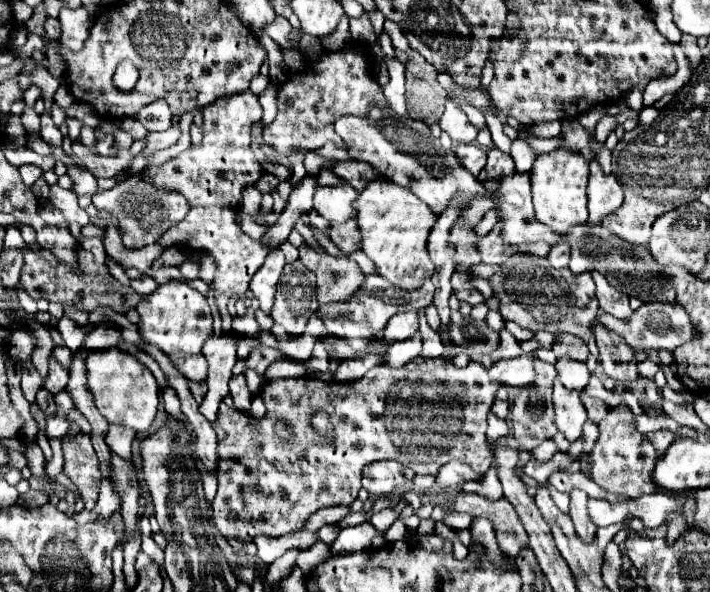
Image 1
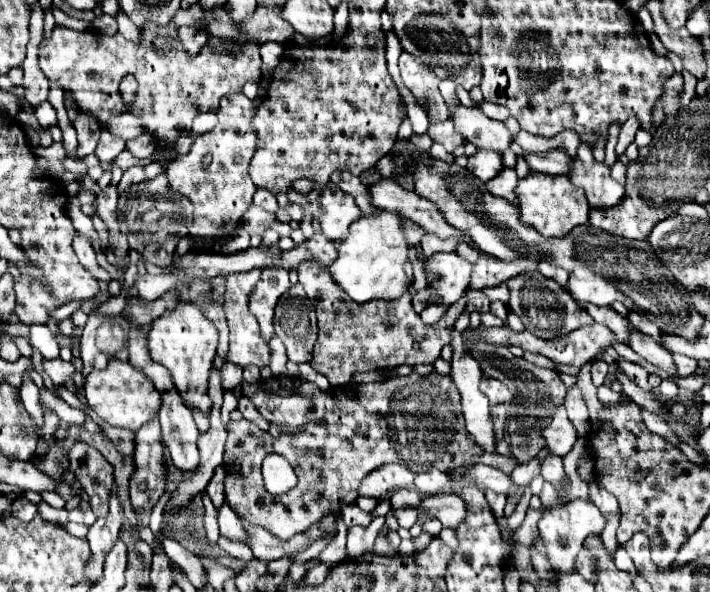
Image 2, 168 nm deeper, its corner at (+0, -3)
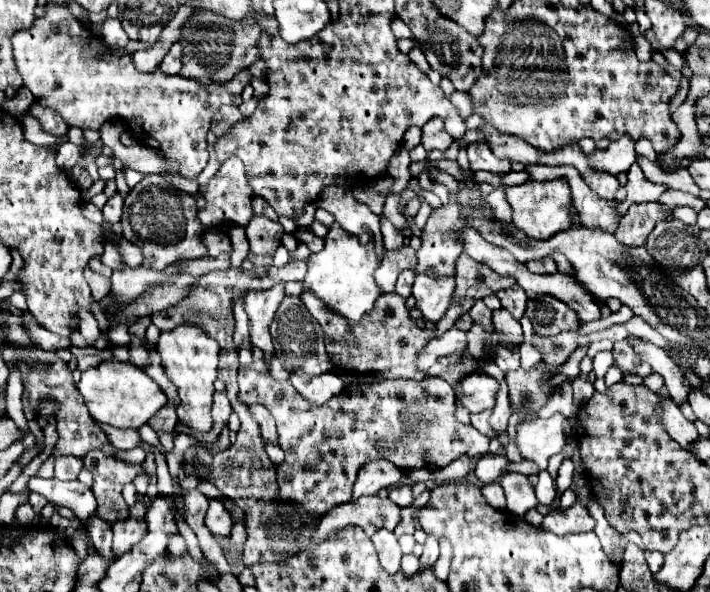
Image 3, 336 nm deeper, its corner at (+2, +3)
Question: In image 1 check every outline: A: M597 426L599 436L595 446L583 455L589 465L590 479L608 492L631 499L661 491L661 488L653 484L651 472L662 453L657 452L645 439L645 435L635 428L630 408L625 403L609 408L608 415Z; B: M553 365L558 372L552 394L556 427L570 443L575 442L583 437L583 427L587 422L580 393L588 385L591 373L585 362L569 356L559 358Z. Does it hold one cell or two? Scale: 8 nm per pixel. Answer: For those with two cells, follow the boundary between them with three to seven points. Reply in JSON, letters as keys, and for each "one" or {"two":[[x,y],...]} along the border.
{"A":"one","B":{"two":[[558,376],[560,381],[568,388],[580,391]]}}

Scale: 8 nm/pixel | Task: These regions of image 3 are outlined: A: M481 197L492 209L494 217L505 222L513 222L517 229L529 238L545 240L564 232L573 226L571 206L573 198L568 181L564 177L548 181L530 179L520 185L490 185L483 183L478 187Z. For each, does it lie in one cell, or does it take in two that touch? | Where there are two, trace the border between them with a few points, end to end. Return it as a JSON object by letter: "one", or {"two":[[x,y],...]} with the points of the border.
{"A":{"two":[[506,186],[504,195],[511,209],[511,221]]}}

